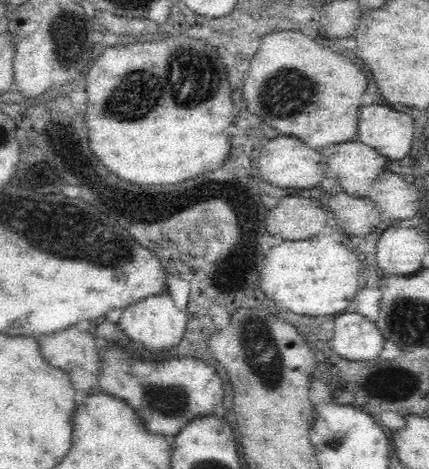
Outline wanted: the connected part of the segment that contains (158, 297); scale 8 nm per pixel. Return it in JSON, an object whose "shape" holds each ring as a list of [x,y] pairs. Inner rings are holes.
{"shape":[[[163,292],[163,294],[151,294],[147,298],[123,308],[119,325],[137,348],[141,348],[149,354],[151,352],[165,354],[169,348],[179,344],[179,340],[183,338],[187,320],[186,311],[177,308],[169,292]]]}

